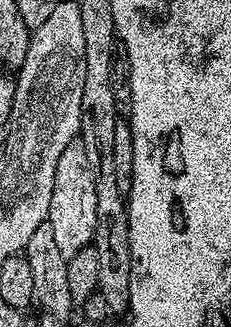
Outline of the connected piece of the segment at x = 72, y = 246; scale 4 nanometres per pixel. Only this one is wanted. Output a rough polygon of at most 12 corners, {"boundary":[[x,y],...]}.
{"boundary":[[81,139],[56,162],[48,220],[67,259],[93,242],[96,179]]}

